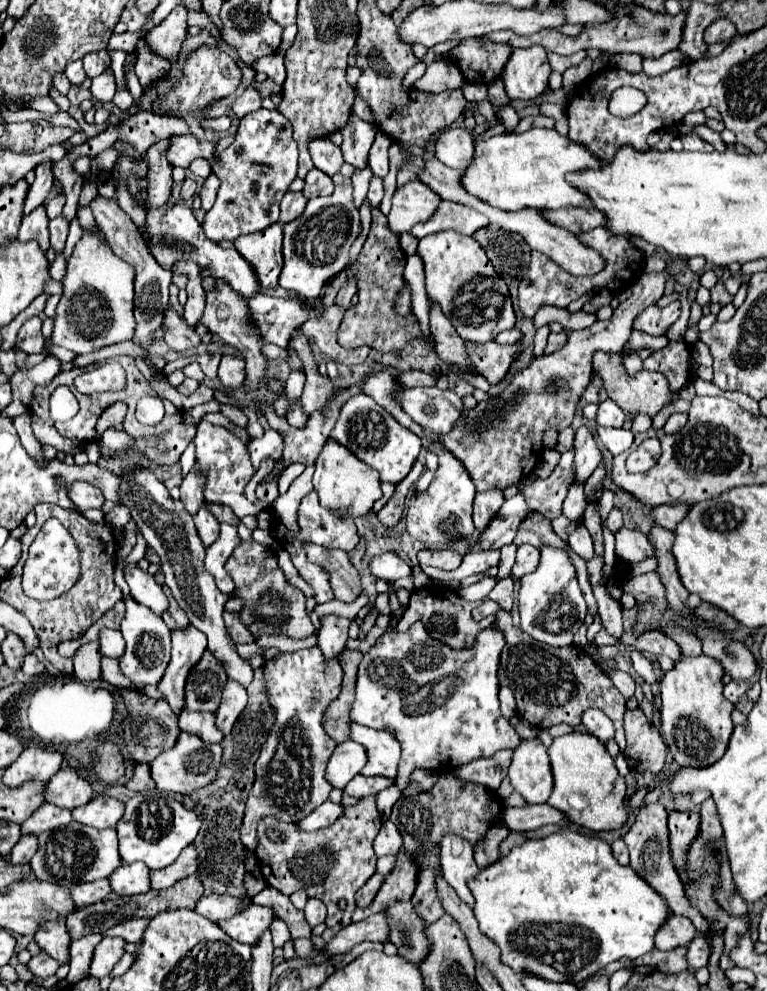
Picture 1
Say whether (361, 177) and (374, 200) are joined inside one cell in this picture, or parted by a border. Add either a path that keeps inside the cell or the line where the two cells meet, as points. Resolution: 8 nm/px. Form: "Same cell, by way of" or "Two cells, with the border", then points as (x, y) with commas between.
Two cells, with the border (366, 201), (366, 195), (368, 194), (369, 189), (369, 182), (370, 179), (372, 179), (372, 177), (374, 176)

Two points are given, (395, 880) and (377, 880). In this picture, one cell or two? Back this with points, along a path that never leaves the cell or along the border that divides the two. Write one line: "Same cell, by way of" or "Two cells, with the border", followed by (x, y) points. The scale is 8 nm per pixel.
Two cells, with the border (356, 907), (365, 909), (371, 905), (373, 898), (381, 889), (381, 884), (385, 881), (385, 876)

